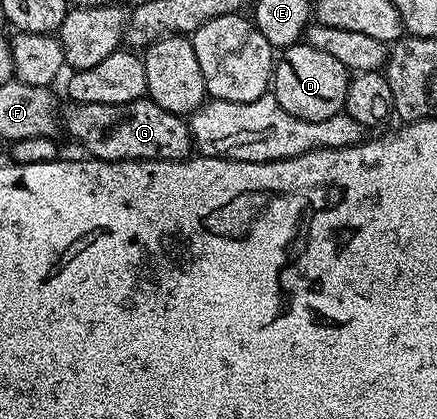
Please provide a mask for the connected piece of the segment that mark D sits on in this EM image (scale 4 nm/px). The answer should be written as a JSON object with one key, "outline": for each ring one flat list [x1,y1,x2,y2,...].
{"outline":[[300,41,278,56,273,72,273,94,285,113,293,113,293,117,301,117,305,121,325,121,325,117,333,117,343,111,348,78,347,67,341,65,337,57,332,57,330,53,321,53,321,49,313,49,313,45]]}

